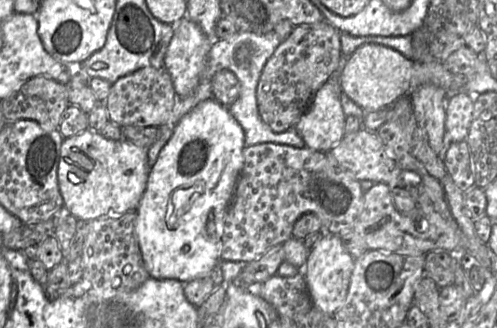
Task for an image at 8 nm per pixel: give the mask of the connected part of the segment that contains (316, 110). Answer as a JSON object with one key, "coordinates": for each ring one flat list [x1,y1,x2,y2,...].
{"coordinates":[[338,74,330,77,315,94,310,106,295,124,294,129,304,140,305,146,320,152,329,152,344,137,345,119,341,105,342,89]]}

